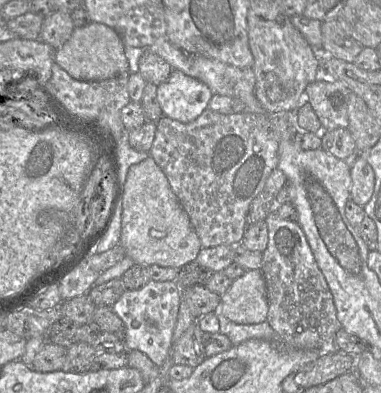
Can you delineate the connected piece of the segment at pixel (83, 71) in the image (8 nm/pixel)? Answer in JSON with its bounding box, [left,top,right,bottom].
[55,22,131,82]

